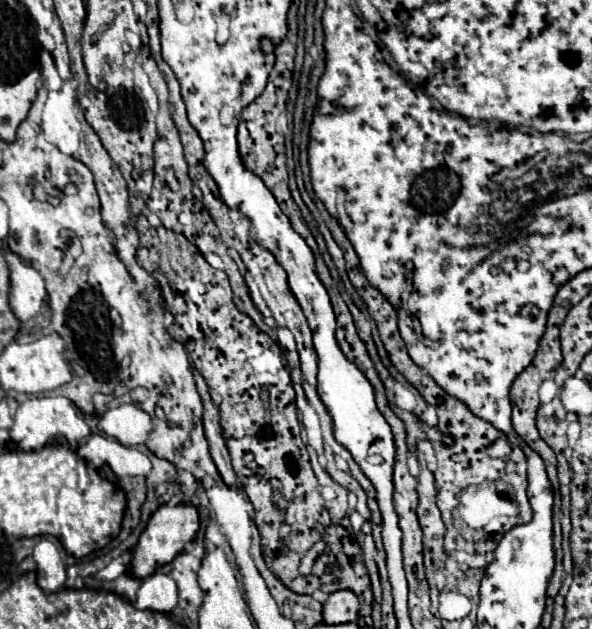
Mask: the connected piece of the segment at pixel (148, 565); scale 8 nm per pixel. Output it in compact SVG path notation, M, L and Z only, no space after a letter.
M179 503L179 505L161 505L153 515L151 521L147 523L145 531L139 537L139 543L133 549L133 559L131 559L131 573L139 579L155 573L163 565L171 563L183 547L195 537L199 531L199 511L191 503Z

